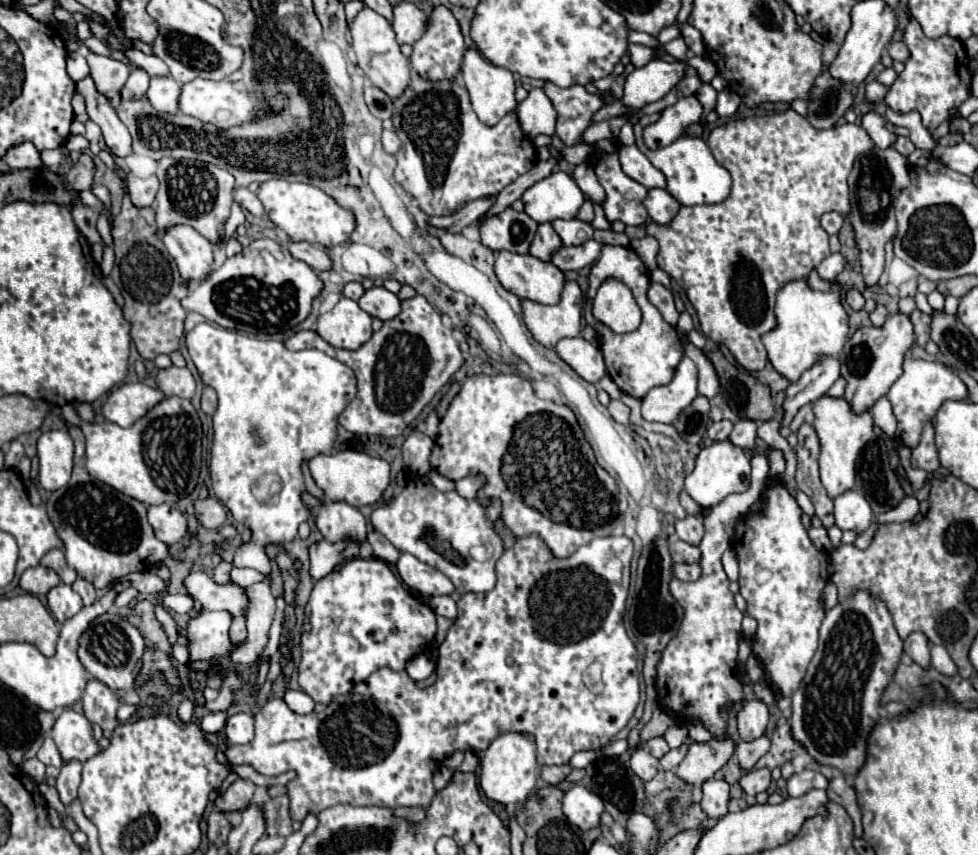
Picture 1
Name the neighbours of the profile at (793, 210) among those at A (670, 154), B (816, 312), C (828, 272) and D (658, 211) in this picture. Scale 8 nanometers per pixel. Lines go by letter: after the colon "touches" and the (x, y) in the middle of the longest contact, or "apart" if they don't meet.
A: touches (728, 173)
B: touches (775, 318)
C: touches (823, 259)
D: touches (669, 221)

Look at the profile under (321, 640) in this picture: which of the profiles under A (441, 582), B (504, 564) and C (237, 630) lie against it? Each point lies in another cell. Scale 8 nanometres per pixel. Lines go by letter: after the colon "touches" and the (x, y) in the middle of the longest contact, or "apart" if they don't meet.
A: touches (405, 585)
B: touches (389, 667)
C: apart

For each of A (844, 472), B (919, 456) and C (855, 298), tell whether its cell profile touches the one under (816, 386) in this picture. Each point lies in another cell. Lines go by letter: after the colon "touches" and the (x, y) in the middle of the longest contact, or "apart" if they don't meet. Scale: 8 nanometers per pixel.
A: touches (818, 398)
B: apart
C: apart

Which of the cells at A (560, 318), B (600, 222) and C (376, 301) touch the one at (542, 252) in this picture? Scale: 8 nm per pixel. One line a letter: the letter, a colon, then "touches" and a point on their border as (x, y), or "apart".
A: apart
B: apart
C: apart

